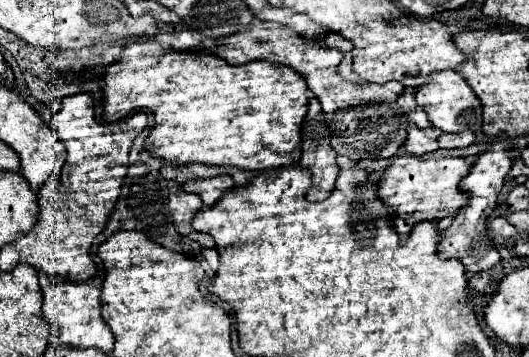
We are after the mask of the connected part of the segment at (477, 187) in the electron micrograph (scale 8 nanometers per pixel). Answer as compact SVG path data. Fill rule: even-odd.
M491 148L487 152L481 152L473 162L471 172L461 180L461 188L465 188L471 198L483 196L487 200L487 210L495 208L505 176L513 166L513 160L509 156L509 148Z

